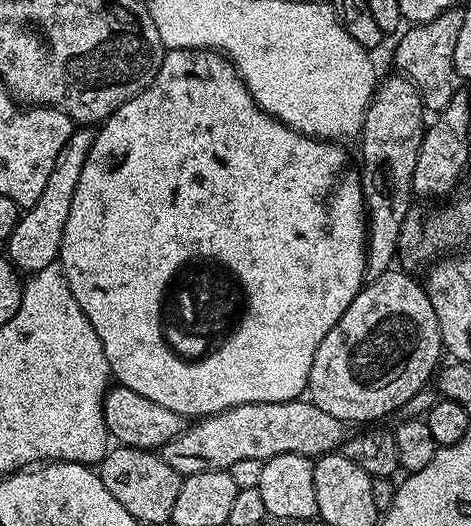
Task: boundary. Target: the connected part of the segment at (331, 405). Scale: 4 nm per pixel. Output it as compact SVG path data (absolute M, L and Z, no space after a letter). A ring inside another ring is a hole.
M392 268L386 270L381 276L370 279L363 289L357 292L357 296L353 296L353 304L349 304L349 308L345 308L341 320L337 320L337 324L333 324L329 336L325 336L325 340L321 340L321 344L317 348L317 356L313 356L313 368L309 372L309 380L307 381L309 400L314 406L321 408L321 412L329 412L329 416L337 416L337 420L348 424L354 424L354 422L363 422L359 424L375 424L378 423L375 422L378 418L383 418L386 414L394 415L398 412L408 400L413 396L417 396L419 390L424 389L430 383L427 382L430 378L432 381L433 375L440 365L439 354L442 355L444 353L441 328L437 324L437 312L433 312L433 304L429 304L429 296L427 295L424 283L420 279L418 282L415 278L418 277L412 276L402 269Z

